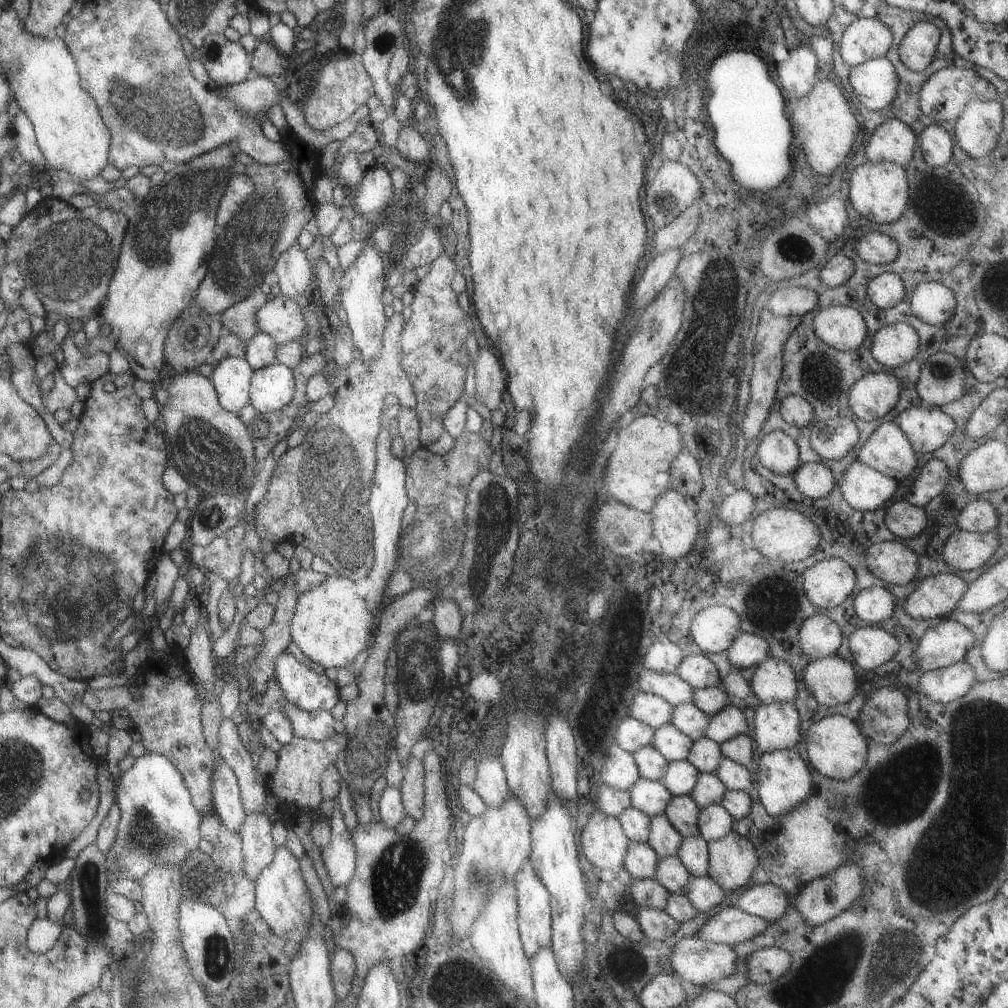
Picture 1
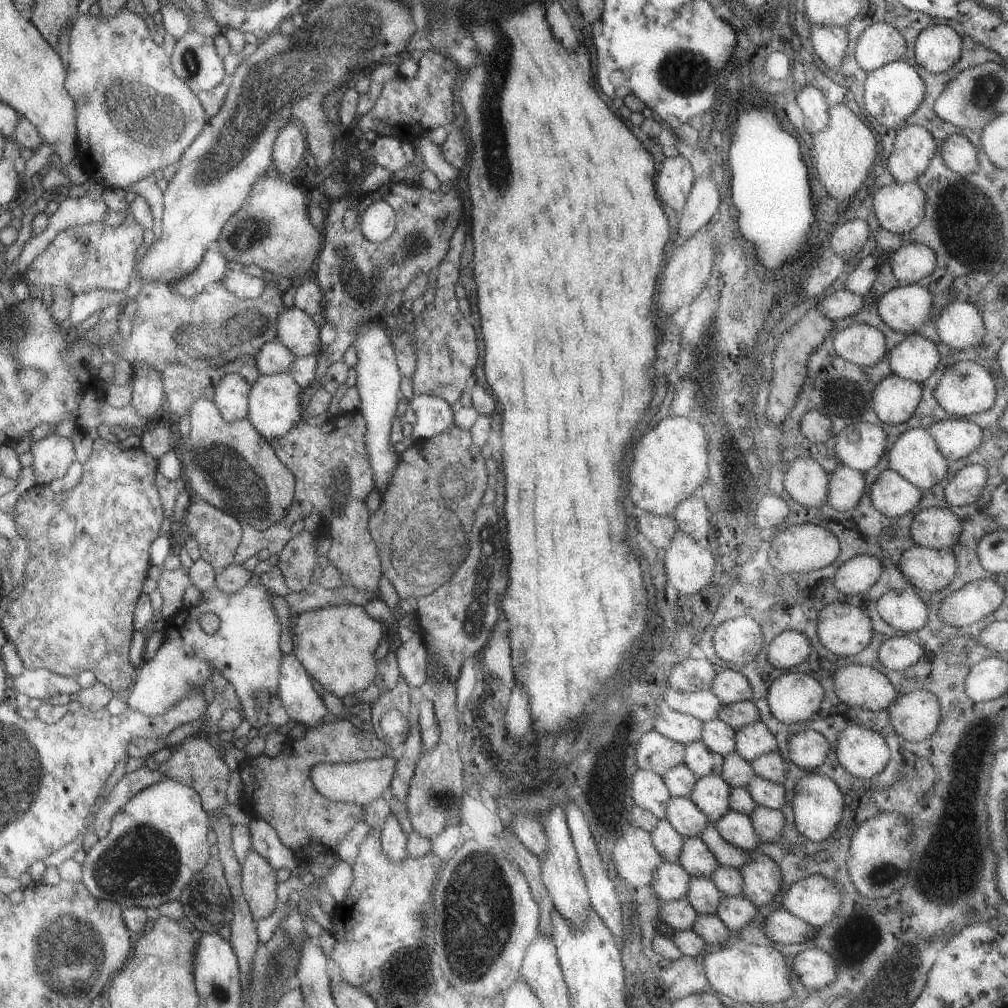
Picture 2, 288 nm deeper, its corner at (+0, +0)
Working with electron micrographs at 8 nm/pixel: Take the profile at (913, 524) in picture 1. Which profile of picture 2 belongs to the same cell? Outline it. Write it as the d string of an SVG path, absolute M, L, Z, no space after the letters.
M927 508L923 512L917 510L913 518L915 520L911 522L909 534L911 540L923 548L951 550L963 532L963 524L951 508Z

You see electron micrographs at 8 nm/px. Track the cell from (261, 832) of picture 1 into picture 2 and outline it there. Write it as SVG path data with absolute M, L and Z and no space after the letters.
M249 850L241 862L241 892L255 922L267 920L277 908L279 902L275 898L275 888L275 870L265 858Z

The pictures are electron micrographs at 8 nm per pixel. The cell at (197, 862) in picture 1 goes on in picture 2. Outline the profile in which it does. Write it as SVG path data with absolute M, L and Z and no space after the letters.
M211 858L199 872L193 874L191 882L183 888L179 902L183 906L185 918L201 932L201 934L217 934L223 924L229 924L233 918L233 896L229 890L229 884L223 874L223 866L219 858Z

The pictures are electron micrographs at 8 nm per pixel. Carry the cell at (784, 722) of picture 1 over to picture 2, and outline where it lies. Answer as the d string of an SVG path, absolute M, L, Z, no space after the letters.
M801 730L789 738L789 758L793 764L803 768L805 772L815 772L827 754L831 752L831 746L823 738L823 734L815 730Z

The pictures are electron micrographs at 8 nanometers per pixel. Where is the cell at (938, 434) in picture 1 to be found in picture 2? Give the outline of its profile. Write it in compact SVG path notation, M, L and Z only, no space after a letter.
M947 418L941 422L931 424L929 428L931 438L935 440L939 452L947 460L963 460L977 450L983 440L983 430L967 420L967 418Z

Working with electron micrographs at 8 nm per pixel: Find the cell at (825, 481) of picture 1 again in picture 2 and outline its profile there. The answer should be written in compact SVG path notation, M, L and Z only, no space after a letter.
M839 466L835 472L829 474L827 506L835 508L837 512L847 512L859 504L863 492L863 474L853 468Z

